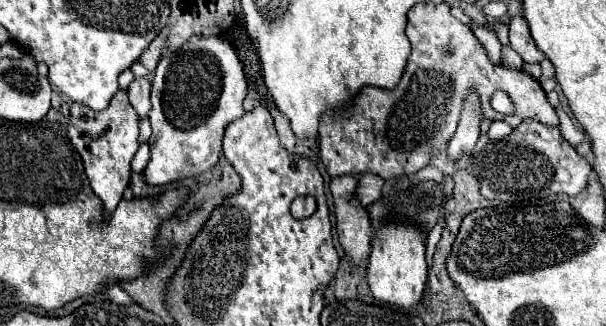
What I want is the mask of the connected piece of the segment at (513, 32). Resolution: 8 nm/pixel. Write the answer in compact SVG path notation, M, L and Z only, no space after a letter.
M523 16L511 18L509 44L525 62L541 64L541 60L545 58L545 54L535 46L535 42L531 38L531 32L529 32L529 26L527 26L527 20Z

